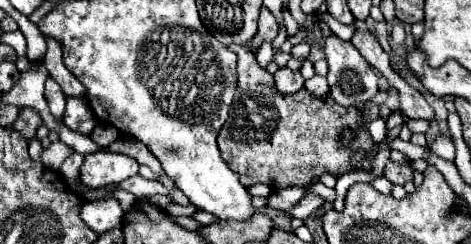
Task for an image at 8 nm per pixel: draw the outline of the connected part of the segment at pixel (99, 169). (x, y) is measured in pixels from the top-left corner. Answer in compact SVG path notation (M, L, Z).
M96 152L86 154L86 160L80 168L80 178L90 188L100 188L106 184L118 184L134 174L138 174L138 162L114 152Z

